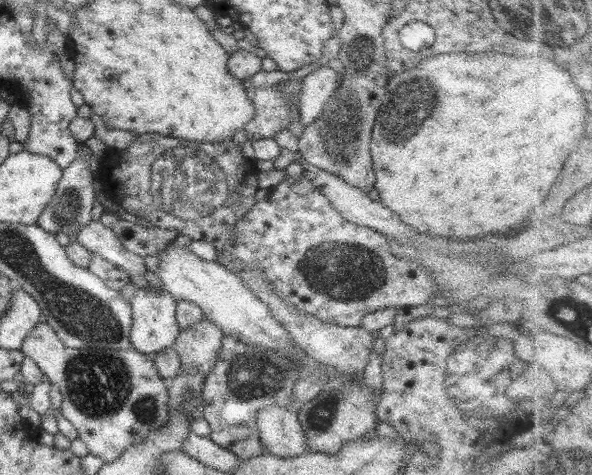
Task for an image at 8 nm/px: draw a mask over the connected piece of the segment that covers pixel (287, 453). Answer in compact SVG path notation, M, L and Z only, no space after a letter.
M278 406L258 411L256 426L265 452L282 458L296 458L308 452L297 413Z

